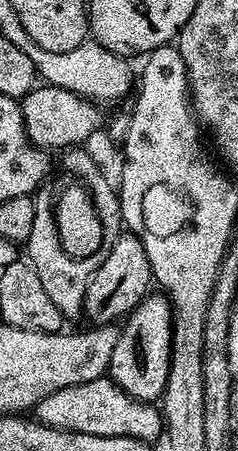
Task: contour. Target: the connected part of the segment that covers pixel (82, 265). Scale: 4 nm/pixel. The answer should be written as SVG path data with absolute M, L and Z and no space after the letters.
M45 189L38 190L35 195L35 221L31 225L31 237L23 245L23 251L27 254L27 261L39 273L39 281L43 284L43 290L55 309L66 319L81 319L85 310L85 294L89 278L93 275L94 260L73 259L61 247L59 233L56 229L56 217L54 215L54 200L49 199Z

